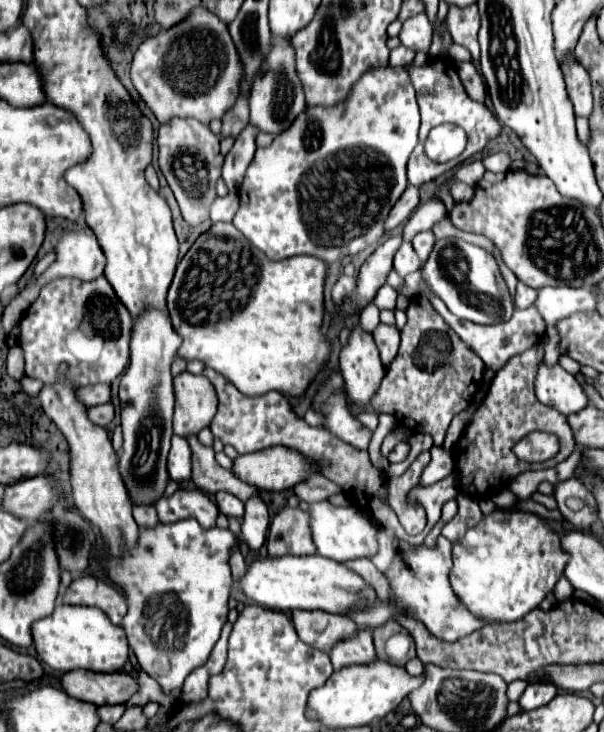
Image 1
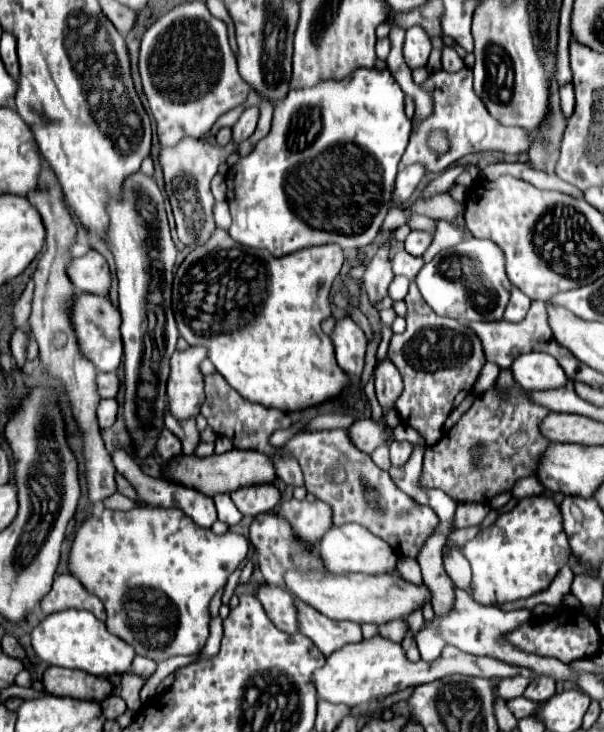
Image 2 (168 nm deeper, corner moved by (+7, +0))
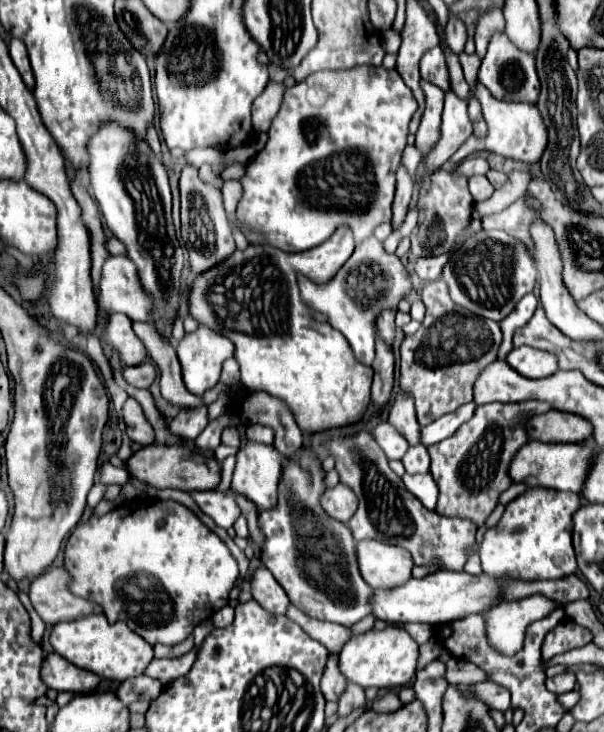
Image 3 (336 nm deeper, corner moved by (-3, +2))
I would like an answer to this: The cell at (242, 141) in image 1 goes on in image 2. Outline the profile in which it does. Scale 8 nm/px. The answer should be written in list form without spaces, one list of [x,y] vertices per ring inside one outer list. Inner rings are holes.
[[[251,106],[251,108],[247,108],[243,112],[243,116],[239,118],[239,122],[233,126],[233,142],[237,146],[255,132],[257,120],[259,120],[259,108],[257,106]]]

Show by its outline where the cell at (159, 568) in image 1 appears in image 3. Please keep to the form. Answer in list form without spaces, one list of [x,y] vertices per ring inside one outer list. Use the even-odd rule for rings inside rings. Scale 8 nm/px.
[[[131,500],[117,508],[101,518],[93,516],[89,522],[77,524],[69,534],[63,554],[65,570],[71,576],[69,592],[99,604],[109,622],[125,620],[149,644],[161,642],[173,646],[185,640],[199,622],[209,618],[215,606],[227,604],[229,592],[239,578],[237,560],[215,532],[175,500]]]

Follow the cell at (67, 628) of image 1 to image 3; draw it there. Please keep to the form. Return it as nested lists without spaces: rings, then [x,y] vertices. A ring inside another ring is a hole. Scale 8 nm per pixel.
[[[89,614],[87,618],[73,622],[59,622],[51,628],[51,646],[71,664],[113,682],[123,682],[131,676],[143,674],[153,660],[153,646],[149,642],[143,642],[143,638],[129,630],[123,620],[109,624],[103,614]]]

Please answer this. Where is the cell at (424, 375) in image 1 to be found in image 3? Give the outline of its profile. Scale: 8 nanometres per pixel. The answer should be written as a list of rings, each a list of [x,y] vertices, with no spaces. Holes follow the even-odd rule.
[[[443,280],[427,282],[425,288],[421,290],[421,298],[427,308],[425,320],[421,322],[421,328],[413,336],[407,336],[401,344],[401,390],[415,398],[417,420],[421,426],[427,426],[437,418],[455,412],[461,404],[473,400],[473,382],[479,376],[479,370],[483,370],[483,366],[491,364],[497,358],[497,350],[501,344],[501,330],[497,322],[479,318],[471,310],[457,306],[451,300],[449,288]]]

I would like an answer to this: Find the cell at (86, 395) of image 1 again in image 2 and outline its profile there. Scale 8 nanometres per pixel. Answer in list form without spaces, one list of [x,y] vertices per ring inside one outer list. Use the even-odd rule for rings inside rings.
[[[97,374],[97,394],[101,398],[115,398],[119,390],[119,380],[115,374]]]

